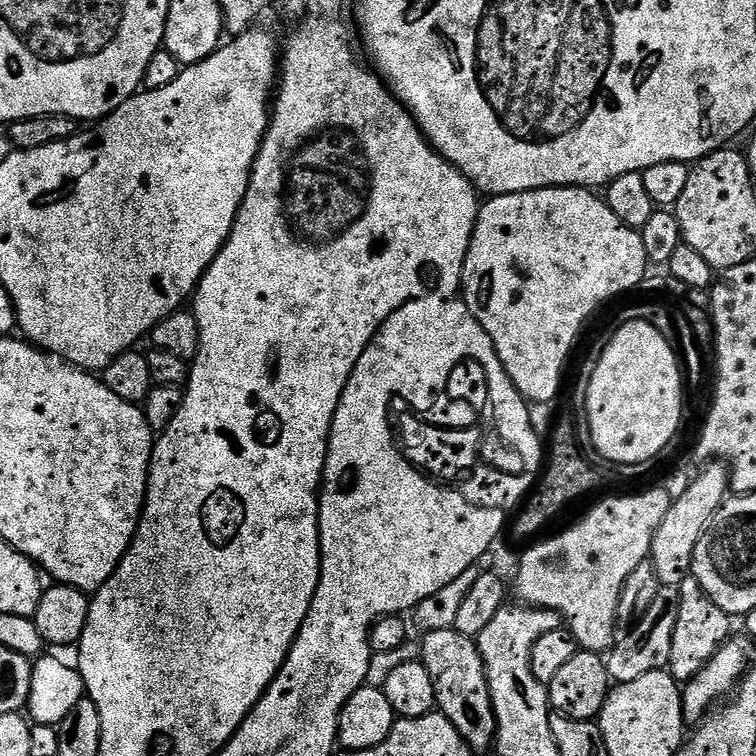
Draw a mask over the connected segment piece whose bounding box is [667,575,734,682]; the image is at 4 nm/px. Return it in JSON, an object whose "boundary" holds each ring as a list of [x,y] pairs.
{"boundary":[[[690,575],[680,583],[680,601],[678,602],[678,626],[674,626],[674,646],[670,646],[670,662],[667,671],[671,672],[677,682],[693,680],[733,635],[733,617],[729,616],[718,602],[706,590],[702,590],[702,582]]]}

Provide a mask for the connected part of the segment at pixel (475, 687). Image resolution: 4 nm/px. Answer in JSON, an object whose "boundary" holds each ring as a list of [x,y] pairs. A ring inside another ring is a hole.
{"boundary":[[[455,628],[423,633],[422,663],[434,682],[436,708],[454,722],[458,734],[462,734],[473,753],[491,753],[496,743],[496,715],[479,643]]]}

